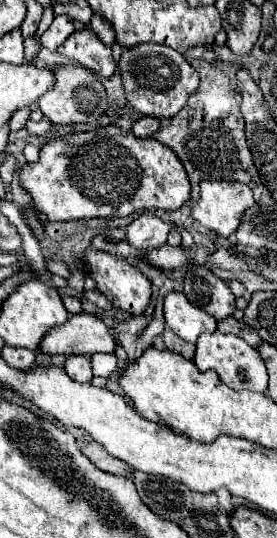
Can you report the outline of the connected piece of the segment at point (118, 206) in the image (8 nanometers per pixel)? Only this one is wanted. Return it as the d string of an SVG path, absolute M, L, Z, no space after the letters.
M103 126L91 132L67 134L47 142L41 150L41 158L35 164L25 164L21 168L21 186L25 186L33 198L33 204L27 204L23 210L25 222L37 238L45 238L45 226L39 218L39 212L47 216L49 222L57 220L87 220L87 218L115 218L129 216L137 210L179 210L191 202L191 184L181 166L181 160L169 146L153 138L137 138L133 132L121 128Z

